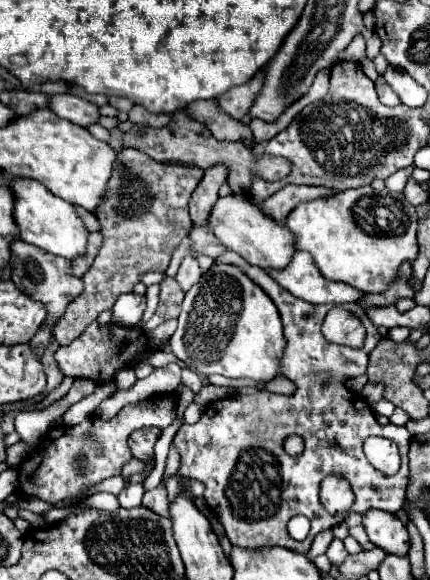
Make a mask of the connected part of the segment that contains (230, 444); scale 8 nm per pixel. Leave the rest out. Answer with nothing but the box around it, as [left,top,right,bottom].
[173,250,411,554]

